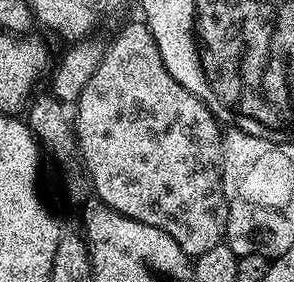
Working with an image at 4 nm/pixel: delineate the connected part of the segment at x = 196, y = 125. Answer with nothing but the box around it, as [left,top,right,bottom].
[74,18,228,258]

